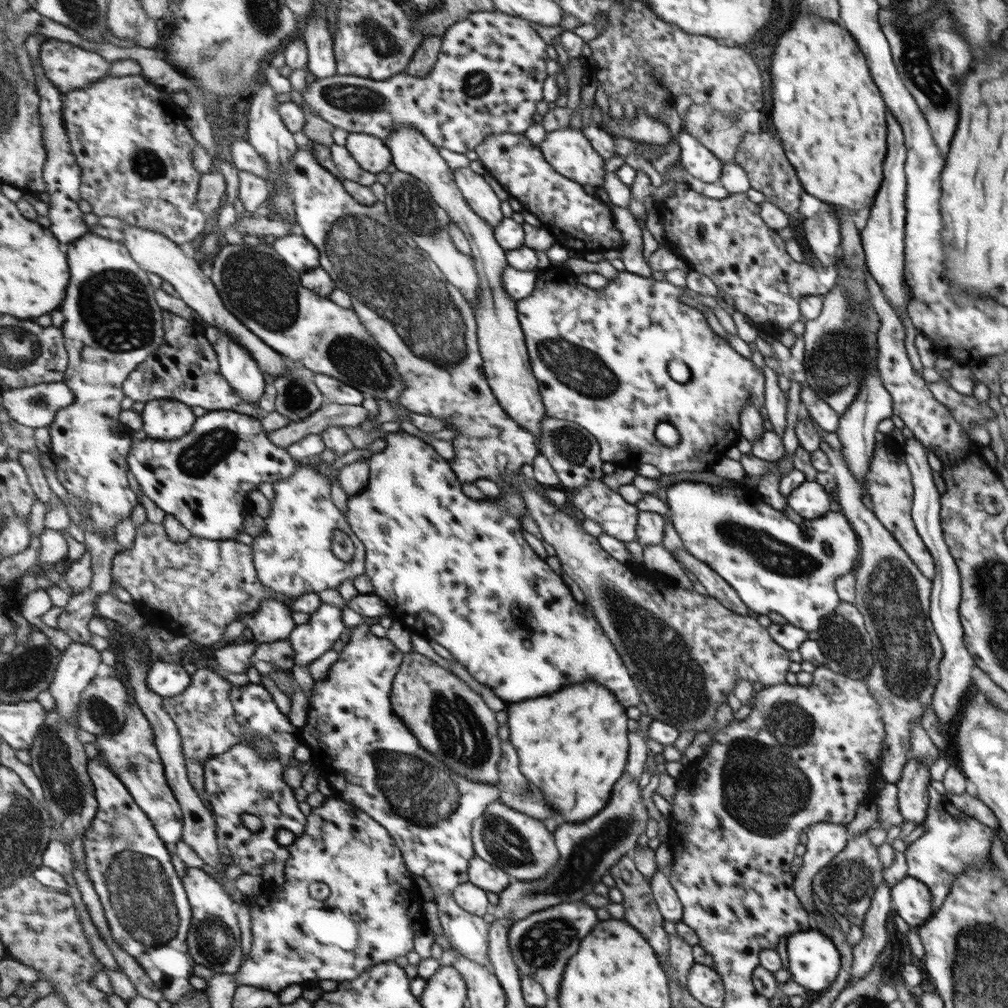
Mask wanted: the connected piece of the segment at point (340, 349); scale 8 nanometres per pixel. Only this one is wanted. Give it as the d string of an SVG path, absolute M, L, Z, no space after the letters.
M241 243L239 245L229 245L224 244L219 254L217 254L214 259L214 268L211 270L211 280L215 284L217 290L226 308L234 315L243 321L243 324L247 326L254 334L261 337L266 344L276 352L279 352L283 357L289 357L291 360L297 363L303 364L309 370L316 372L316 374L326 374L327 376L332 376L337 380L341 380L342 383L348 384L357 390L363 392L365 396L384 398L385 400L395 401L399 400L401 391L404 391L405 386L403 386L403 378L399 376L399 371L395 368L395 360L391 360L391 355L380 347L379 342L377 342L369 329L361 323L357 313L353 312L353 309L341 308L339 304L336 304L335 301L331 301L329 297L321 297L319 294L305 288L302 283L302 273L297 269L291 267L285 262L285 259L280 255L280 252L277 252L277 249L265 244L259 244L257 246L246 245Z

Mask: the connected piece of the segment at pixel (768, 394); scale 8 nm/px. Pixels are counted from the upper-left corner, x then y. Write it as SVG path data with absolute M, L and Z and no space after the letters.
M763 366L761 370L764 376L764 407L767 412L767 420L773 427L772 432L782 437L785 430L785 393L777 384L777 374Z

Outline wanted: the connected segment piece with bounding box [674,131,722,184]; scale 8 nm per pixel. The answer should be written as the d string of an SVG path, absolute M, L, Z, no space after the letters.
M680 131L674 141L680 148L683 169L701 182L718 183L722 162L716 156L686 132Z

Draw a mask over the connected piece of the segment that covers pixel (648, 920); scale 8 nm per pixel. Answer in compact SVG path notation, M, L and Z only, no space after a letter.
M623 855L612 867L608 870L611 878L615 883L615 888L619 890L623 896L623 900L620 903L623 907L623 921L628 923L639 932L639 934L649 943L649 946L653 949L654 955L658 957L658 961L661 964L661 968L664 970L668 982L669 972L672 972L673 967L668 961L668 948L669 936L663 931L662 920L663 917L660 915L657 909L655 898L652 896L651 884L648 880L643 878L643 875L635 867L635 862L631 859L631 855Z

